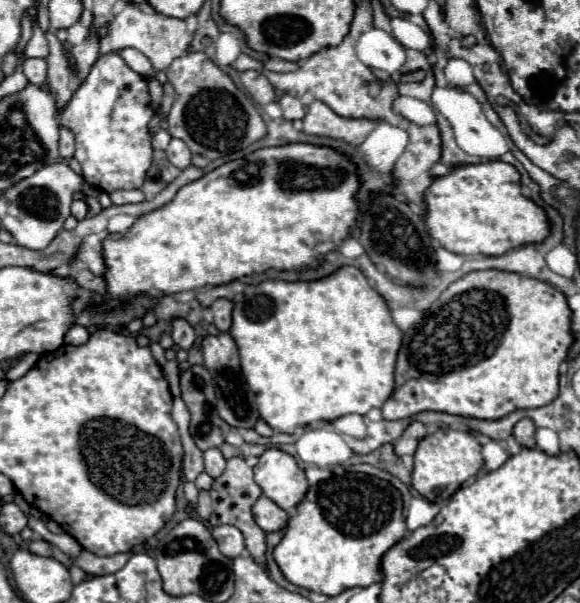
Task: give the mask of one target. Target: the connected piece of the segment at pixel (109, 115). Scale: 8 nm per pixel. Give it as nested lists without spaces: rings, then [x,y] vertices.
[[[120,54],[102,56],[60,114],[60,122],[74,132],[74,158],[80,162],[82,176],[90,186],[104,192],[142,186],[152,162],[152,136],[148,132],[152,116],[146,78],[128,68]]]

